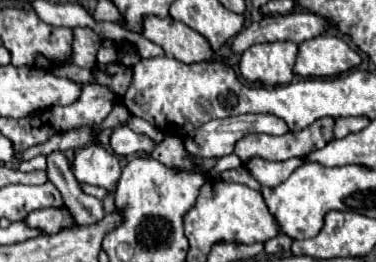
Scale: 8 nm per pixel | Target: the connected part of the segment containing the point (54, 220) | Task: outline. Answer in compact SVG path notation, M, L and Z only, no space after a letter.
M53 207L53 209L39 209L39 211L29 213L27 219L25 219L25 223L29 227L31 225L39 227L45 233L57 233L59 229L69 227L73 223L73 217L71 217L71 213L65 207L61 207L61 209Z

